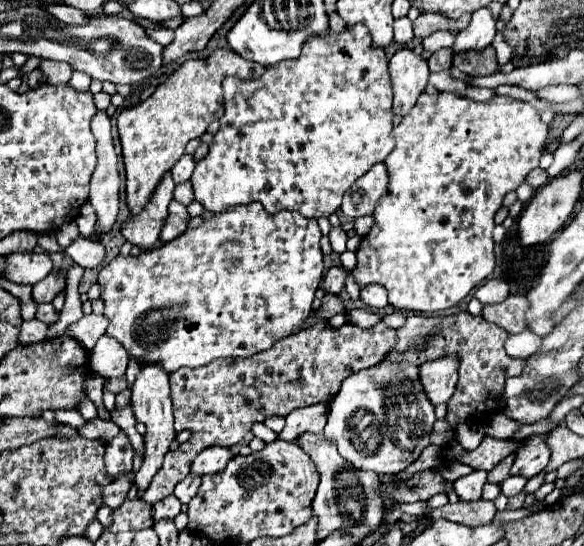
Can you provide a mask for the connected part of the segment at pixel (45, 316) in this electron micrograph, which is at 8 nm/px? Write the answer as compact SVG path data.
M47 303L47 305L37 305L37 315L35 315L35 317L37 317L39 321L47 323L47 325L59 321L59 313L55 311L55 307L53 307L51 303Z

